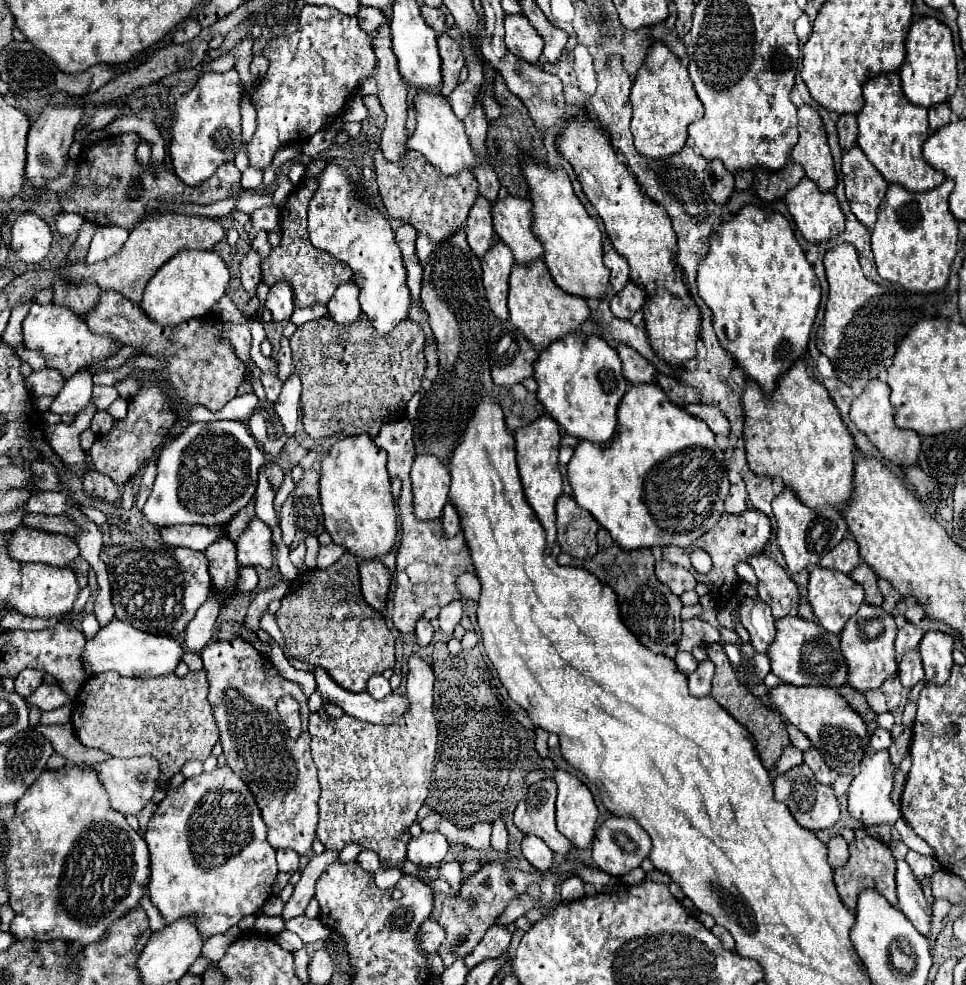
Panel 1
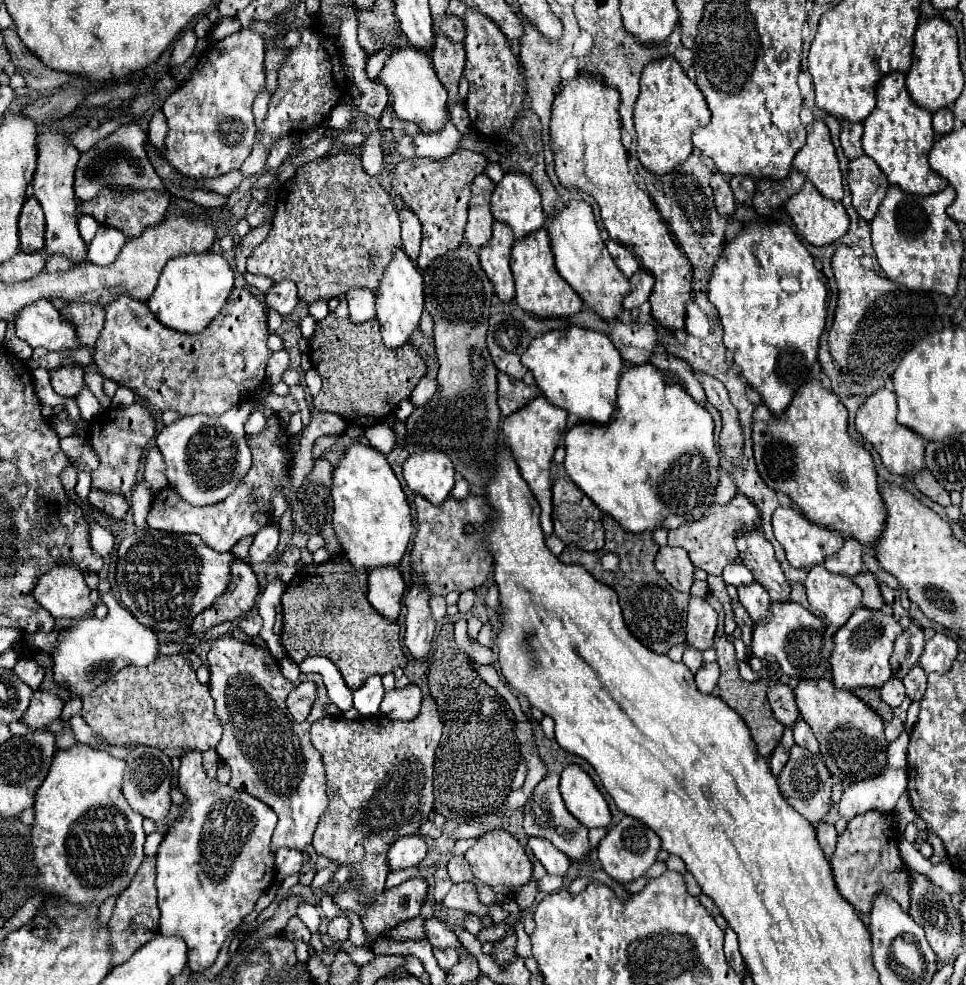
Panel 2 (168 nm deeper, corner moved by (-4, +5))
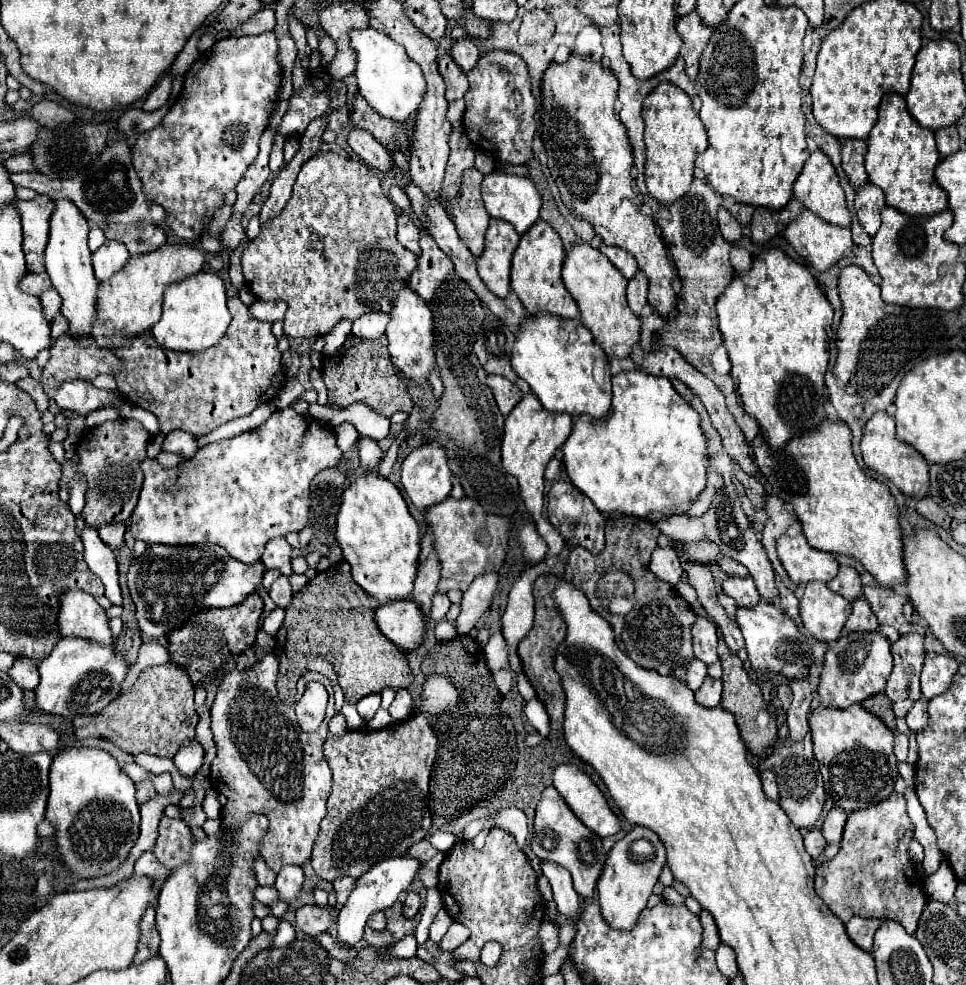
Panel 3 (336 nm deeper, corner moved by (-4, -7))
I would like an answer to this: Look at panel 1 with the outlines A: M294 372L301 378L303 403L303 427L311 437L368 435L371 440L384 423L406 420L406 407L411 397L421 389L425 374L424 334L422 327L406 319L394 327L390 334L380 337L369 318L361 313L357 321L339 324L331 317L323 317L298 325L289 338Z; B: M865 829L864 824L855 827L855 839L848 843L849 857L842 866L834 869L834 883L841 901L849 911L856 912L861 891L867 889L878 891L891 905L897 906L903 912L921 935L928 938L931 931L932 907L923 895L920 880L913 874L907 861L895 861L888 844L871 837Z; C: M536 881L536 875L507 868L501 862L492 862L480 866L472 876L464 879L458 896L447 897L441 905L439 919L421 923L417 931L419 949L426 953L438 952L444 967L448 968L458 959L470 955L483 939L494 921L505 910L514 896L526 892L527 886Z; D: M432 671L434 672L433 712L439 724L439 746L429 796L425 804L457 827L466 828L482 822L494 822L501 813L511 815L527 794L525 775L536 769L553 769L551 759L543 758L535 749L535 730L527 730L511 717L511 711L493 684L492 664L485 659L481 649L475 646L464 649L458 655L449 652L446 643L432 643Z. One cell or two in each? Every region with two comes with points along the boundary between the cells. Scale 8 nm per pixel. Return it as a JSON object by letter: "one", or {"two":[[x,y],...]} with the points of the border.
{"A":"one","B":{"two":[[896,861],[895,891],[897,905]]},"C":{"two":[[436,920],[445,933],[438,951]]},"D":"one"}

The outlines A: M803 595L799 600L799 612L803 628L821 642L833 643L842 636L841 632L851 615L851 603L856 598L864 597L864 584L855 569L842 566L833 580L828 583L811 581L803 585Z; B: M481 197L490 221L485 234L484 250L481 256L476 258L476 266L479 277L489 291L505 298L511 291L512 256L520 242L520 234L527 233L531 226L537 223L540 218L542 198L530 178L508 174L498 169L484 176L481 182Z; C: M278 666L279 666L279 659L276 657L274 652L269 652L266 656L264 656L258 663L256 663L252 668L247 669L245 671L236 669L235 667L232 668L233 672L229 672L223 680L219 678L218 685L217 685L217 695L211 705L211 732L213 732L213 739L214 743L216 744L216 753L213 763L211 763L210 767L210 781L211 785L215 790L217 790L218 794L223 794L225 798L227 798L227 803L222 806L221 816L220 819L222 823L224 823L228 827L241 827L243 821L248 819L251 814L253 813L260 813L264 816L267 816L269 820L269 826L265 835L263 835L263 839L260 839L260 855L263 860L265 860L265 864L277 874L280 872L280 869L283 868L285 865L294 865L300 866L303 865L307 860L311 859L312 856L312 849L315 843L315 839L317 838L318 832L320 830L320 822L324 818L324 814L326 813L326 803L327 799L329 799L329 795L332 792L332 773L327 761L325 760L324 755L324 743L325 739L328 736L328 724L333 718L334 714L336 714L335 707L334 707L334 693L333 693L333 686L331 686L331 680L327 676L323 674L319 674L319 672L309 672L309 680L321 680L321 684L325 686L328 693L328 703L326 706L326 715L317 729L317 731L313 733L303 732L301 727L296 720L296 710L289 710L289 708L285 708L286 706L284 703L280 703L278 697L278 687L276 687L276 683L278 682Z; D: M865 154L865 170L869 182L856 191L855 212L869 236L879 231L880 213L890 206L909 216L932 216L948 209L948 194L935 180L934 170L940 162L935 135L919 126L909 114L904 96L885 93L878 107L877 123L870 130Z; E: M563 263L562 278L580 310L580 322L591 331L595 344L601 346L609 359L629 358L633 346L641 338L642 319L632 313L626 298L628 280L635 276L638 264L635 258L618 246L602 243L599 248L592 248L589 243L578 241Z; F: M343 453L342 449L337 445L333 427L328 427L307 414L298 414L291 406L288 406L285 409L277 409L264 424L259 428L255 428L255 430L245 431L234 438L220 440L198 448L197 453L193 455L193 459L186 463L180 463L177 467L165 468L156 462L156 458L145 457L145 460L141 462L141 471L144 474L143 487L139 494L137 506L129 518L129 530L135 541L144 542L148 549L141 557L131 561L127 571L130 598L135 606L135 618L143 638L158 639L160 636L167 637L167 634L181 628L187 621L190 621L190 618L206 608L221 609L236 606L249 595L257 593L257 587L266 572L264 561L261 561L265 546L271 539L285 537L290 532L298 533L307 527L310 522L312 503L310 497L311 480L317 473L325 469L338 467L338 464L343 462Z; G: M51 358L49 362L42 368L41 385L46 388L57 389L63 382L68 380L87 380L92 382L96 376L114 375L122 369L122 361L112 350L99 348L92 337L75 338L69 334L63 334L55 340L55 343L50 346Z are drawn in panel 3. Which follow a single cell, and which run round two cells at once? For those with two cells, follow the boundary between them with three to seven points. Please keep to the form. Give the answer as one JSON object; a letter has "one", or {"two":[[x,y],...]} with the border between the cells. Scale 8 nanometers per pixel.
{"A":{"two":[[827,583],[826,585],[829,588],[851,602]]},"B":{"two":[[490,217],[506,220],[519,234]]},"C":"one","D":{"two":[[869,182],[871,181],[882,191],[886,204]]},"E":{"two":[[597,249],[613,265],[627,281]]},"F":{"two":[[148,547],[153,544],[184,545],[212,542],[245,563],[260,561]]},"G":"one"}

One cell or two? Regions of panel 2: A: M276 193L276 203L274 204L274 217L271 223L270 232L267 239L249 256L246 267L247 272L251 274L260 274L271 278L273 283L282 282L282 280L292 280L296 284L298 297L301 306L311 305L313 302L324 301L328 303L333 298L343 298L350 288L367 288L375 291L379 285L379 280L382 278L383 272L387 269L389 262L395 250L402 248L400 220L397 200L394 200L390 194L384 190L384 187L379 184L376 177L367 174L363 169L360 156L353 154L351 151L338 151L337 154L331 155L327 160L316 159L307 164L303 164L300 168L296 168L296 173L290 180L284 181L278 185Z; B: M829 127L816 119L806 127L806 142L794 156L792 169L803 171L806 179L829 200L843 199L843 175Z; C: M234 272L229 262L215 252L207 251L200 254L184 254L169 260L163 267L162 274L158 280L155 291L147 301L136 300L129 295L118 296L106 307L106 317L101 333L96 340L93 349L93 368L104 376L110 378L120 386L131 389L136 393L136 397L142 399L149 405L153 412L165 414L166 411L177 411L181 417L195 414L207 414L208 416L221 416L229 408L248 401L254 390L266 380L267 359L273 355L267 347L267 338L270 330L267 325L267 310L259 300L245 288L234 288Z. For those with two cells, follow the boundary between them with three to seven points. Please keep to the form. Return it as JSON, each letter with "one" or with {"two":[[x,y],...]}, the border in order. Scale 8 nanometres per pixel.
{"A":"one","B":"one","C":{"two":[[234,288],[216,316],[196,333],[181,332],[168,327],[148,309],[146,301]]}}

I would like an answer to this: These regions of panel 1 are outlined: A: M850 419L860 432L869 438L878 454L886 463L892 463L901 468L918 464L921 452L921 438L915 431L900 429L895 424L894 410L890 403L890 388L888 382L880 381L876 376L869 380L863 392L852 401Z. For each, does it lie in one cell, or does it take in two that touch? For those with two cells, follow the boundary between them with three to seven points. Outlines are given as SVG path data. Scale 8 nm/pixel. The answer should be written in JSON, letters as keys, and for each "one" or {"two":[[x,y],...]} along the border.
{"A":"one"}

